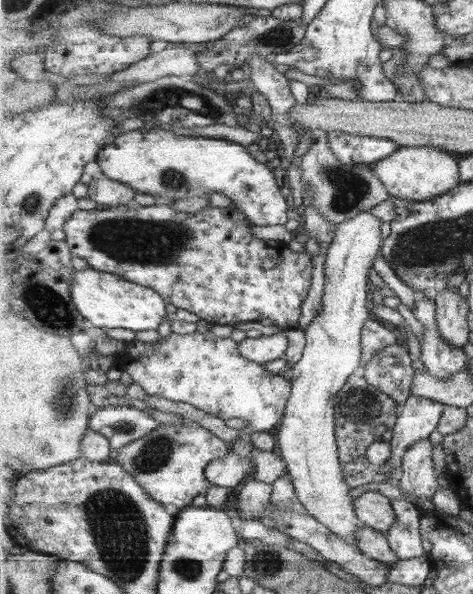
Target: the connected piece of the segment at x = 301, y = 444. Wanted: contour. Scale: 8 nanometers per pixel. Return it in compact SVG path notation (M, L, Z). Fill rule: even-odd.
M363 210L359 215L336 225L335 237L327 250L324 263L326 278L322 308L307 331L304 331L305 344L302 354L293 365L289 380L291 395L287 399L285 416L276 430L278 452L287 462L287 470L296 487L299 501L305 505L309 514L316 517L333 534L339 535L343 541L347 541L347 545L353 545L358 550L360 548L357 533L361 527L365 527L365 524L357 517L353 497L349 494L353 487L344 480L345 471L341 466L339 444L337 444L337 395L342 392L349 377L360 372L363 331L366 321L371 319L372 312L369 273L384 243L383 222L371 210Z

